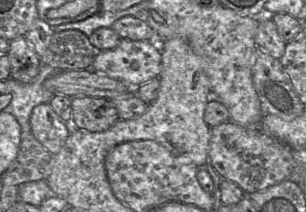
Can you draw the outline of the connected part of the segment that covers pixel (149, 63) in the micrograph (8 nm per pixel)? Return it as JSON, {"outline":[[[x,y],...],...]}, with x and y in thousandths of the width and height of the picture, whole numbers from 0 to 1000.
{"outline":[[[395,179],[376,226],[317,241],[297,325],[451,415],[526,344],[529,255],[516,208],[513,179],[503,193]]]}

